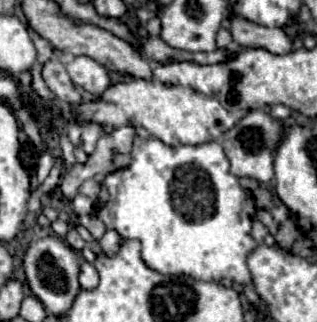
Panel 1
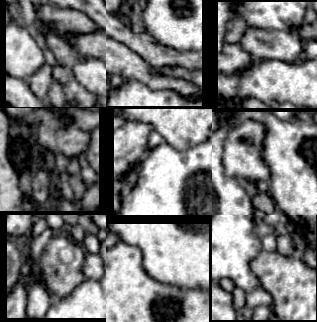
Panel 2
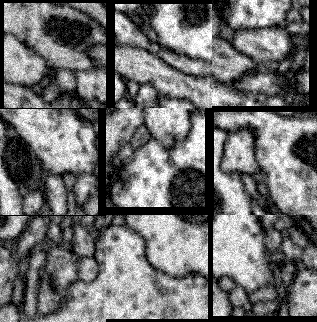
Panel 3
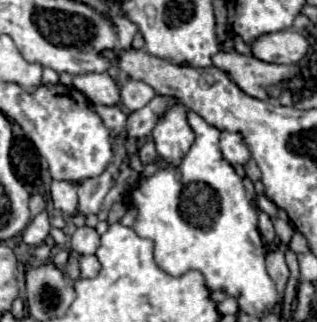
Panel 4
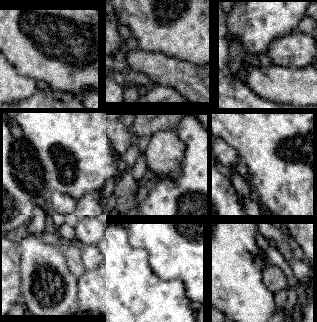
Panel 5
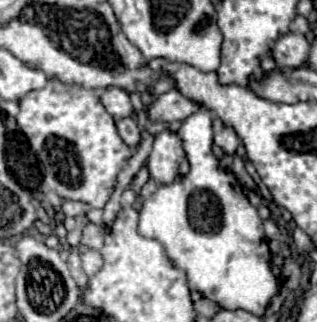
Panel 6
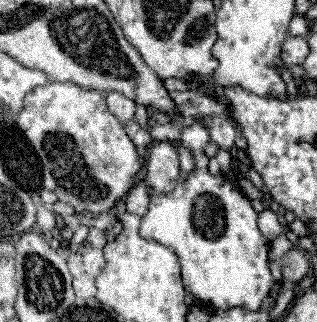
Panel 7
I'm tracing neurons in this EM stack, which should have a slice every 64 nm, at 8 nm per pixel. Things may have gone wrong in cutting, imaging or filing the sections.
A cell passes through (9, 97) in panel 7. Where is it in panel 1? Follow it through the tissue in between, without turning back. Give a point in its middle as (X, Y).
(3, 39)

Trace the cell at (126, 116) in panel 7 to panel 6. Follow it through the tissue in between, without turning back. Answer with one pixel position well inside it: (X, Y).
(115, 100)

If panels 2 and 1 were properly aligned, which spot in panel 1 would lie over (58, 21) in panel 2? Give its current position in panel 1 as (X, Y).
(53, 22)

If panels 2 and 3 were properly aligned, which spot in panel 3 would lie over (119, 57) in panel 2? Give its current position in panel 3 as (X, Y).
(137, 63)

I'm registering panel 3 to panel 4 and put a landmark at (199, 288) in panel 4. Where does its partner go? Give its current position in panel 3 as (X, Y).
(195, 285)

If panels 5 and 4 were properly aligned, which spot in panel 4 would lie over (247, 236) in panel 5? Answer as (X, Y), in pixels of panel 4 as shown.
(252, 227)

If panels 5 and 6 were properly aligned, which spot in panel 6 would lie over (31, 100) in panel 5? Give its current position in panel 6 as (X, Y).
(39, 91)

